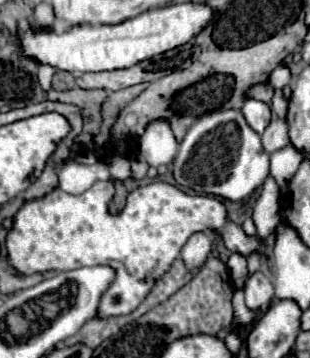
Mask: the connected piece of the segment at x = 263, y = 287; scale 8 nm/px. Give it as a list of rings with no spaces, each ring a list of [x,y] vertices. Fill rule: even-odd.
[[[255,271],[245,283],[245,303],[249,309],[267,309],[273,299],[273,281],[265,271]]]

